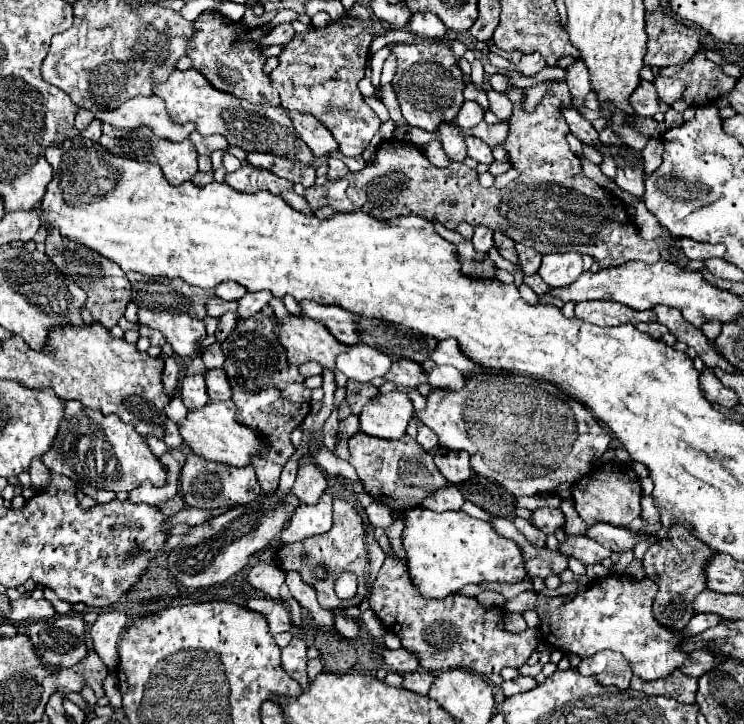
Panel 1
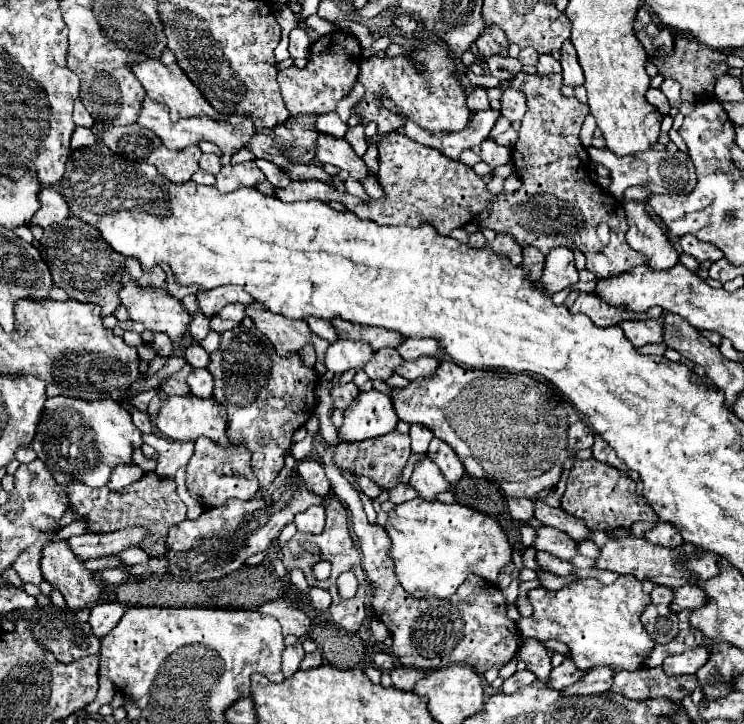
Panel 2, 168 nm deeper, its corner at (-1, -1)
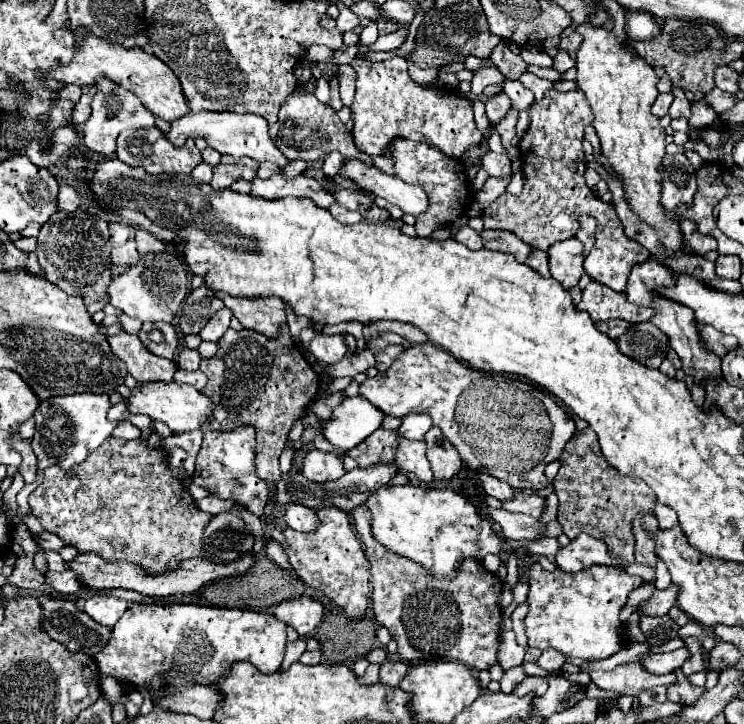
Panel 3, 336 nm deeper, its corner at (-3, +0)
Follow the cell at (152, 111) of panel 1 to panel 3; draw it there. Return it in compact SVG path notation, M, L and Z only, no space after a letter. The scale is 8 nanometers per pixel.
M190 112L182 116L180 120L174 120L170 126L170 132L164 132L166 140L170 140L176 148L182 148L182 144L188 138L204 138L212 148L216 148L220 154L230 154L234 158L250 156L258 162L272 160L278 166L286 166L288 160L280 154L280 150L274 146L272 138L268 136L268 122L256 114L234 114L234 112Z

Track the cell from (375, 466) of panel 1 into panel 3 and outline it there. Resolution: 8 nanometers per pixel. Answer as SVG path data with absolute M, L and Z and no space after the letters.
M378 428L374 434L370 434L364 442L348 450L348 456L358 462L360 468L374 466L374 464L392 464L394 452L398 448L398 432Z

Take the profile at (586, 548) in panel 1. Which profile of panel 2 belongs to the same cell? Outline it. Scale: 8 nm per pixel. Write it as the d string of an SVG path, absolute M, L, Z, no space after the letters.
M544 525L536 529L536 539L532 545L538 551L548 551L548 553L560 557L562 561L568 561L570 557L578 555L576 541L572 541L572 537L568 537L564 531L544 527Z

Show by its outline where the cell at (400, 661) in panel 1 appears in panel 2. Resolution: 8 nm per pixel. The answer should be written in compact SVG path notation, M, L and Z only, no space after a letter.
M376 653L374 655L374 665L380 669L380 671L390 671L394 667L394 657L388 655L388 653Z

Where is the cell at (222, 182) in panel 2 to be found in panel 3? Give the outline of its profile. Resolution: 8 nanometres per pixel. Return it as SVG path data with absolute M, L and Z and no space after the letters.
M222 156L222 162L214 168L214 178L212 178L212 188L222 190L228 188L236 180L254 180L258 172L258 162L250 158L232 158L232 156Z

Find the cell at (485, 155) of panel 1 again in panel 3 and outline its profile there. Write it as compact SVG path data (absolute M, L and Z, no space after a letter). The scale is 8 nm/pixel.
M486 152L482 156L482 168L490 174L490 176L510 176L510 158L502 152Z

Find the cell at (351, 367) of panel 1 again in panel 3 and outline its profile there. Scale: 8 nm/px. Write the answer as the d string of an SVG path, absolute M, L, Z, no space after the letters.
M316 334L316 338L310 342L308 350L324 364L336 364L338 360L342 360L348 354L348 346L342 336Z

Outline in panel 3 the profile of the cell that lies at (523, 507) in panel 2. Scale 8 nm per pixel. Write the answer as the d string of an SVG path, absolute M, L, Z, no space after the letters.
M478 474L478 480L480 480L482 488L486 490L486 494L498 498L500 502L506 502L506 500L510 500L510 496L514 496L514 488L510 484L506 484L506 482L500 482L498 478L494 480L494 476Z

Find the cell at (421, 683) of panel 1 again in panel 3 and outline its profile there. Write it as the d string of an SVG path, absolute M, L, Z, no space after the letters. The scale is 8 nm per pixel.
M386 660L380 666L380 682L386 686L398 686L402 676L406 676L408 664L400 662L400 660Z

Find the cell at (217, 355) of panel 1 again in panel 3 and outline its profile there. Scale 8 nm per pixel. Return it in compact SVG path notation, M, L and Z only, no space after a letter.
M184 348L184 350L178 354L178 366L184 368L184 370L198 370L200 360L202 360L202 358L200 358L198 350Z

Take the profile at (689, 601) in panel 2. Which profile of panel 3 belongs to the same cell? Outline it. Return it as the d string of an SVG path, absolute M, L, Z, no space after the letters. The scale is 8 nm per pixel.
M670 584L666 590L656 590L650 600L640 604L640 608L642 614L648 616L664 616L676 604L676 600L678 600L678 586Z

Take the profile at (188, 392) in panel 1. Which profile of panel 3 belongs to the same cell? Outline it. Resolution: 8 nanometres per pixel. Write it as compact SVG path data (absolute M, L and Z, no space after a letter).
M120 332L116 336L108 336L110 346L118 358L122 358L128 366L128 372L140 382L172 382L178 364L174 360L160 358L144 348L138 336Z

